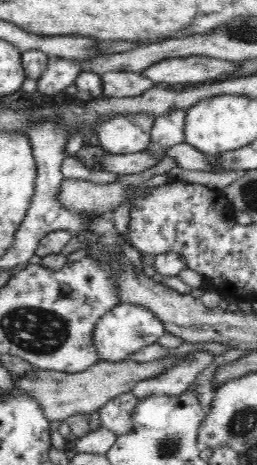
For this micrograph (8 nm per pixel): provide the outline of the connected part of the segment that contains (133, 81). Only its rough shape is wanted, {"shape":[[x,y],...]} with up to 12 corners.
{"shape":[[134,71],[101,75],[102,96],[135,97],[155,86]]}

